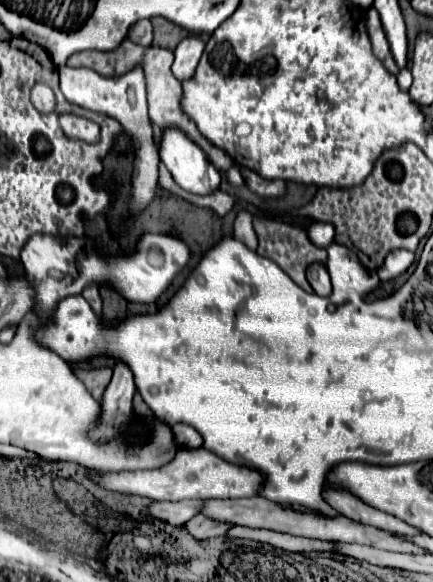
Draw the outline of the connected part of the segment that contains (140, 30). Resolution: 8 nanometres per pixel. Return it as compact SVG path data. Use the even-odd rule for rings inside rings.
M138 20L136 24L132 24L130 30L128 30L128 38L136 44L150 46L152 44L152 24L150 24L150 20Z

